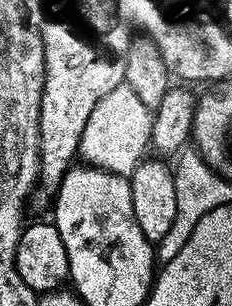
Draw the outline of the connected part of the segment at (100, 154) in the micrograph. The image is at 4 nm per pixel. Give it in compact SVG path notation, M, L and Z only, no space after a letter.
M123 86L110 90L86 118L86 126L80 138L79 159L85 165L100 168L116 176L131 177L136 165L142 159L142 151L147 151L148 138L152 129L150 110L138 102L134 90Z

